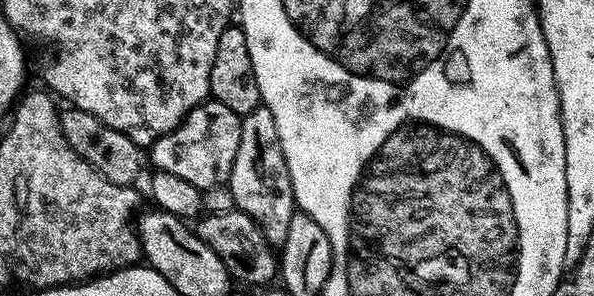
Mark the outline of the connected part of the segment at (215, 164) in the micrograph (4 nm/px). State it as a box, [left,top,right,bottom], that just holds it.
[150,100,241,191]

